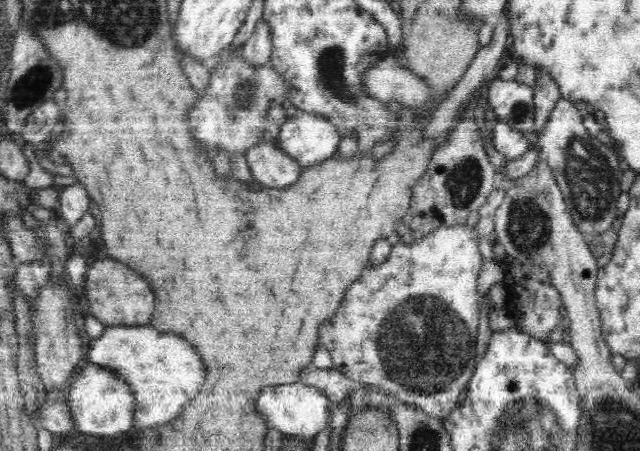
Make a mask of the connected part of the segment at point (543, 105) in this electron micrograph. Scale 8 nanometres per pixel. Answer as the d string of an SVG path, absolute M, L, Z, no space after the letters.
M537 70L537 81L535 82L534 98L535 98L535 115L534 126L530 137L538 137L540 130L546 128L548 118L556 106L556 102L560 100L561 94L558 85L549 74L544 74L541 70Z

